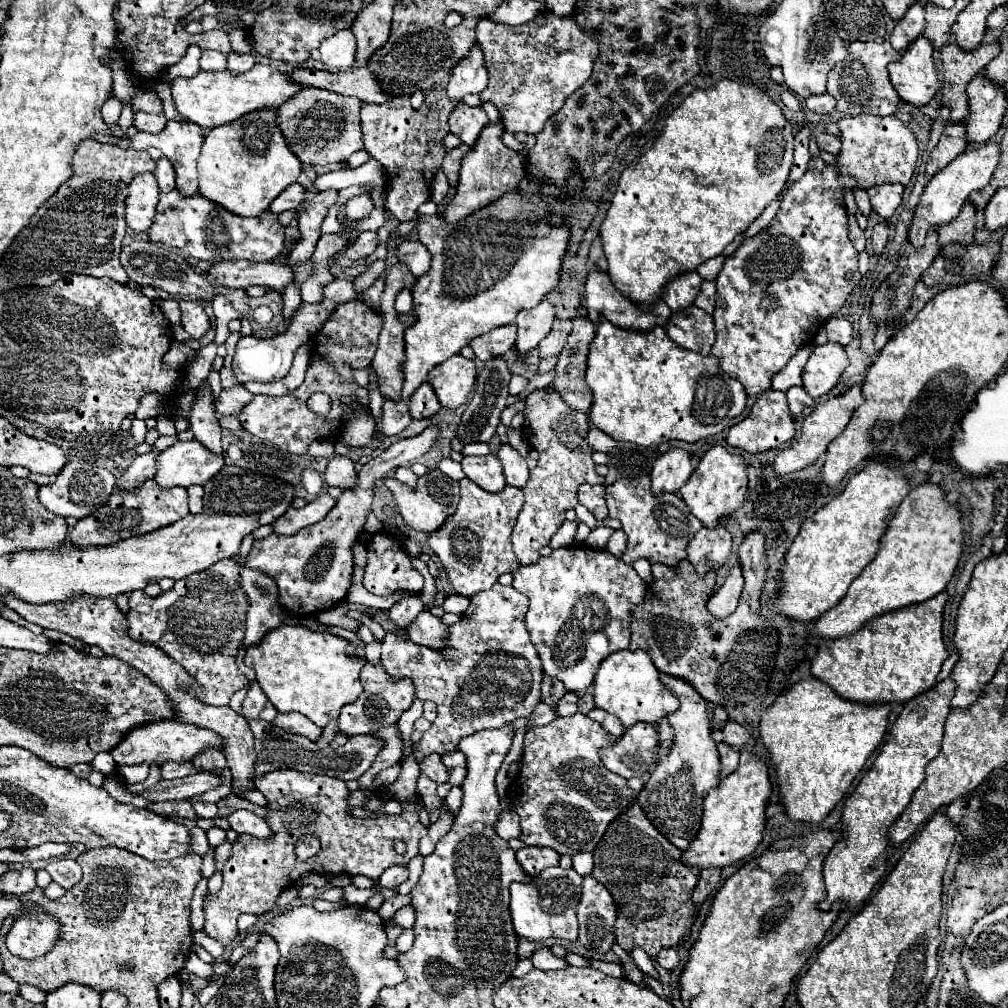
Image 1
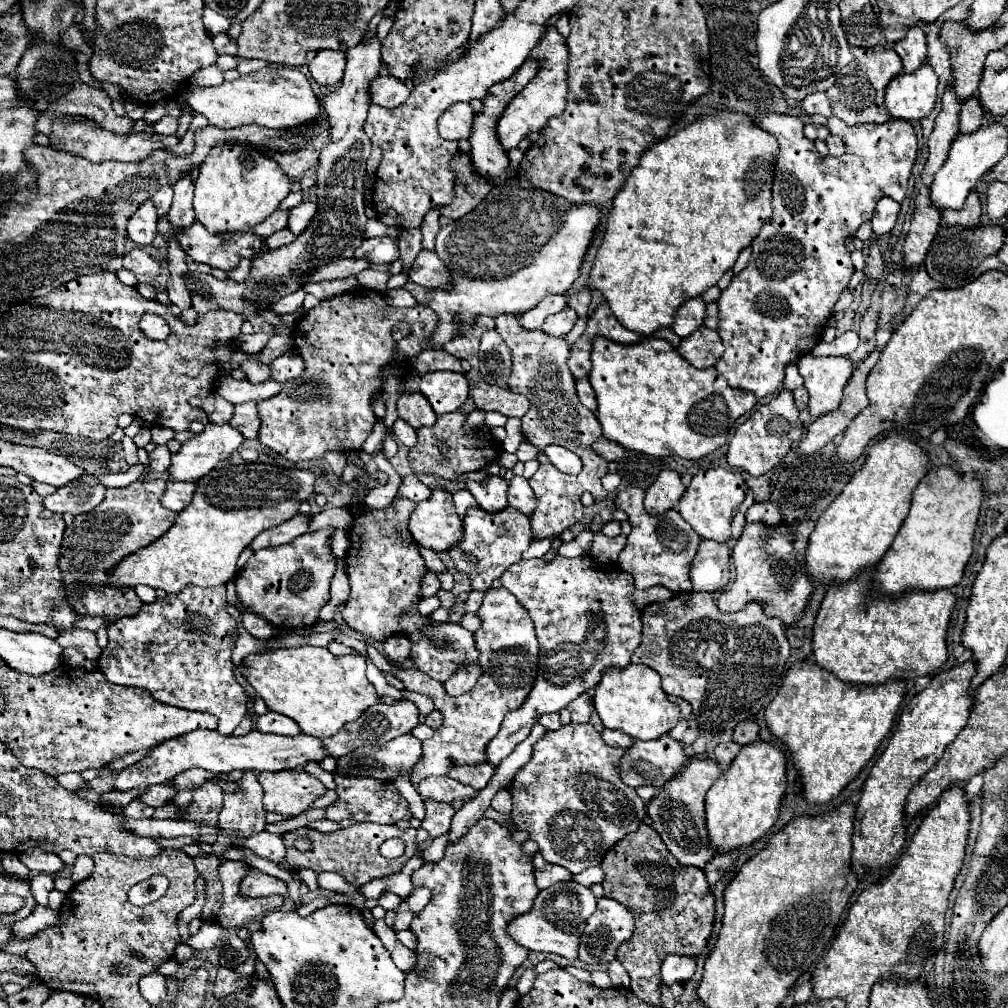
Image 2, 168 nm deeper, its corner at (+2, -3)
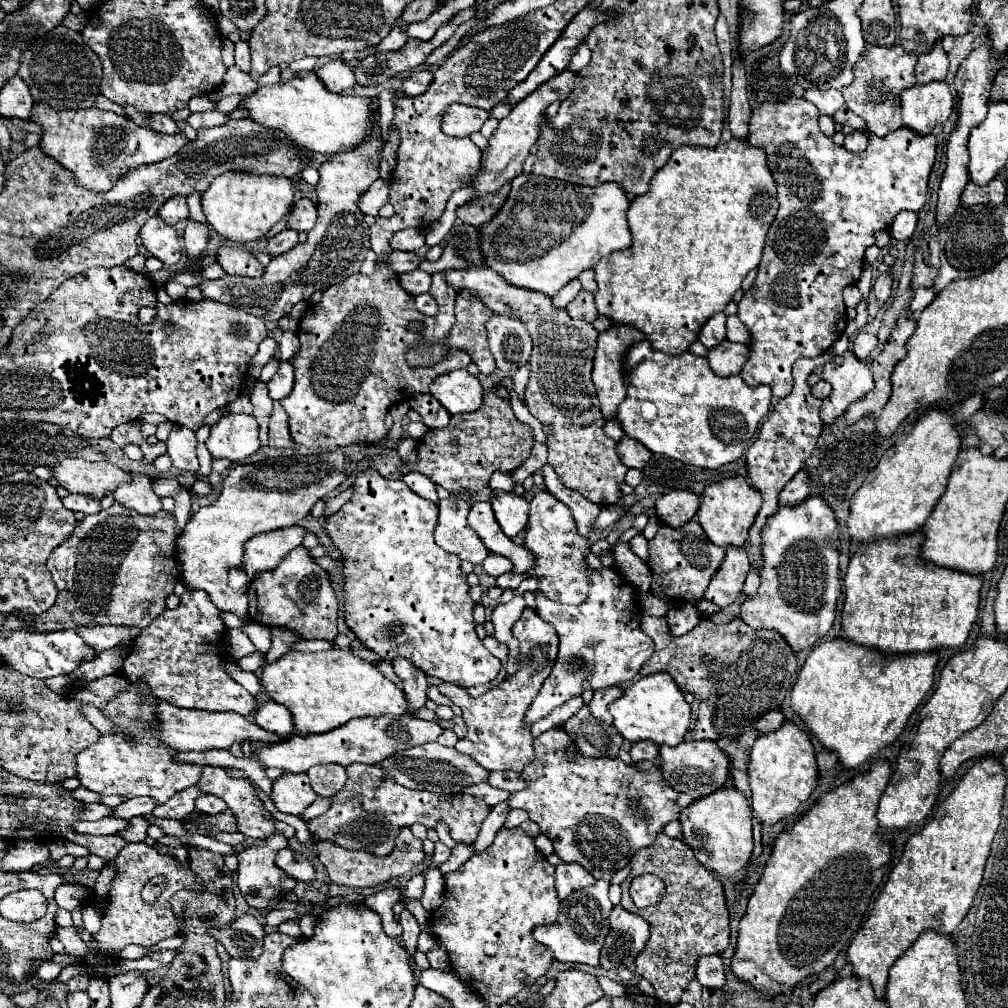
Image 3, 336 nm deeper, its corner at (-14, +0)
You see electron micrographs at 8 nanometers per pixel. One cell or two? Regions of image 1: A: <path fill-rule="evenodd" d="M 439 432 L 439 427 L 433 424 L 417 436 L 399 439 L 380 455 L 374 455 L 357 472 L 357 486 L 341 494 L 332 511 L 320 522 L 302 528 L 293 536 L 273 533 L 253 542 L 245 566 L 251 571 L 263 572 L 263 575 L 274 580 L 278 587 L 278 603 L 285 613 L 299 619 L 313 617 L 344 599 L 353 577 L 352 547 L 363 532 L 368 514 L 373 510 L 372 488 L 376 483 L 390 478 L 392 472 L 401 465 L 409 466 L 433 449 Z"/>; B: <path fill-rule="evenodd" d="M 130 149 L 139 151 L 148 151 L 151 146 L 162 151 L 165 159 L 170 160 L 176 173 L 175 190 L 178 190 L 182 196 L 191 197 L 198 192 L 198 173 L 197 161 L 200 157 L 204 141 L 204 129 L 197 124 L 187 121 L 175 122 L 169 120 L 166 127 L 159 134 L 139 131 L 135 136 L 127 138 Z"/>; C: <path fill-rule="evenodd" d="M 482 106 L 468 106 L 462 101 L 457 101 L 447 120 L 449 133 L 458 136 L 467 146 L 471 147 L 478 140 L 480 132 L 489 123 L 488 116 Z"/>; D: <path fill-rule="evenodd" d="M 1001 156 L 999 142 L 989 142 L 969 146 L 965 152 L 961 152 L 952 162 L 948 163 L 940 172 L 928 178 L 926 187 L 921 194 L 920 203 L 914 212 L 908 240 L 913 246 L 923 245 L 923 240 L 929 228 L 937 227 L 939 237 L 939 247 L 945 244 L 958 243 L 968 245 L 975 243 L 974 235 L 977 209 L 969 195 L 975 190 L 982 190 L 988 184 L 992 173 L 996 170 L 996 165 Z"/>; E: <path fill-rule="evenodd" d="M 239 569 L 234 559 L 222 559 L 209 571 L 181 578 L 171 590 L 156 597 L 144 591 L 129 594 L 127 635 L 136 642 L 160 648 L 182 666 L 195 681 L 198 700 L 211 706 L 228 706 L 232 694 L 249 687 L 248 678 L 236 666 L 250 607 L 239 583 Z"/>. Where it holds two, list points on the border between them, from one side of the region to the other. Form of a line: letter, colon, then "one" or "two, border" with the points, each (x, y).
A: one
B: one
C: one
D: two, border (968, 199), (963, 202), (959, 211), (952, 219), (946, 223), (941, 223), (937, 227)
E: one

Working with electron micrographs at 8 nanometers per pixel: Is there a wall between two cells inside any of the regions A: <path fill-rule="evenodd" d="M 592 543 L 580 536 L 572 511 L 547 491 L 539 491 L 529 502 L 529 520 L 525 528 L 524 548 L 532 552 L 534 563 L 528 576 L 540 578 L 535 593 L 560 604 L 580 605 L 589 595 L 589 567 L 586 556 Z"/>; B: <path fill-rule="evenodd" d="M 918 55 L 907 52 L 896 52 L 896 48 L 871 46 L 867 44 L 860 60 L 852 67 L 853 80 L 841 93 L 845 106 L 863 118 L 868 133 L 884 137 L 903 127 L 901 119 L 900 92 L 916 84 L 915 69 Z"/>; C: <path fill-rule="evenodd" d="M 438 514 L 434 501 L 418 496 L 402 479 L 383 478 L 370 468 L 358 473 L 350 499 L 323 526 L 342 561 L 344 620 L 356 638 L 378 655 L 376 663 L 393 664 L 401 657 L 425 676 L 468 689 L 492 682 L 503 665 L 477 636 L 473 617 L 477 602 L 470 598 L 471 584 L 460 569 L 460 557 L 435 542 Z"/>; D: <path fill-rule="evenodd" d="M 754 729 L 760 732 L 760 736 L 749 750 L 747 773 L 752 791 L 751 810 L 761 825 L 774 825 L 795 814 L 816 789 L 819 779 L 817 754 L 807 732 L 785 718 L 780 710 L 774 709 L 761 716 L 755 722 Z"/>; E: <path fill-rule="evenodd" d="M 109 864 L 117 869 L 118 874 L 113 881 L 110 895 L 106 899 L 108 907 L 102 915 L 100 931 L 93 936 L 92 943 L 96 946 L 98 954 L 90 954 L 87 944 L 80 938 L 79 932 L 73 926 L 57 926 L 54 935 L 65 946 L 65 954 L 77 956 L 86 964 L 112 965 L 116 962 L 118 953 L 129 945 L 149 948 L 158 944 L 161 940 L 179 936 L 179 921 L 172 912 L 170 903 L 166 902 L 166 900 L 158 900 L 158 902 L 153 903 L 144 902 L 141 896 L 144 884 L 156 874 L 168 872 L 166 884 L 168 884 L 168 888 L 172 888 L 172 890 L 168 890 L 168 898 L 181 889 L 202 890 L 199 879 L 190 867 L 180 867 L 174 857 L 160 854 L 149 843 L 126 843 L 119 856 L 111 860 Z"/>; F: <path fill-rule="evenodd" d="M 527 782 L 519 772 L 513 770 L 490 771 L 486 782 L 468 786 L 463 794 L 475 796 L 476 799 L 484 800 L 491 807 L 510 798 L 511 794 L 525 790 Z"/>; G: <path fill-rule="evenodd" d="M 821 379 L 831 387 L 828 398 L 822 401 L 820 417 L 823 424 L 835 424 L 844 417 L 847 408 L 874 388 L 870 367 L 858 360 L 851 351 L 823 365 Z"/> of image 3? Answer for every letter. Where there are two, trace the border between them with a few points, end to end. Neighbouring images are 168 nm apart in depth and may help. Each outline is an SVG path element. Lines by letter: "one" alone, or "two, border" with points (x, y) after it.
A: one
B: one
C: one
D: two, border (787, 719), (774, 731), (760, 734)
E: one
F: two, border (486, 782), (499, 787), (511, 793)
G: one

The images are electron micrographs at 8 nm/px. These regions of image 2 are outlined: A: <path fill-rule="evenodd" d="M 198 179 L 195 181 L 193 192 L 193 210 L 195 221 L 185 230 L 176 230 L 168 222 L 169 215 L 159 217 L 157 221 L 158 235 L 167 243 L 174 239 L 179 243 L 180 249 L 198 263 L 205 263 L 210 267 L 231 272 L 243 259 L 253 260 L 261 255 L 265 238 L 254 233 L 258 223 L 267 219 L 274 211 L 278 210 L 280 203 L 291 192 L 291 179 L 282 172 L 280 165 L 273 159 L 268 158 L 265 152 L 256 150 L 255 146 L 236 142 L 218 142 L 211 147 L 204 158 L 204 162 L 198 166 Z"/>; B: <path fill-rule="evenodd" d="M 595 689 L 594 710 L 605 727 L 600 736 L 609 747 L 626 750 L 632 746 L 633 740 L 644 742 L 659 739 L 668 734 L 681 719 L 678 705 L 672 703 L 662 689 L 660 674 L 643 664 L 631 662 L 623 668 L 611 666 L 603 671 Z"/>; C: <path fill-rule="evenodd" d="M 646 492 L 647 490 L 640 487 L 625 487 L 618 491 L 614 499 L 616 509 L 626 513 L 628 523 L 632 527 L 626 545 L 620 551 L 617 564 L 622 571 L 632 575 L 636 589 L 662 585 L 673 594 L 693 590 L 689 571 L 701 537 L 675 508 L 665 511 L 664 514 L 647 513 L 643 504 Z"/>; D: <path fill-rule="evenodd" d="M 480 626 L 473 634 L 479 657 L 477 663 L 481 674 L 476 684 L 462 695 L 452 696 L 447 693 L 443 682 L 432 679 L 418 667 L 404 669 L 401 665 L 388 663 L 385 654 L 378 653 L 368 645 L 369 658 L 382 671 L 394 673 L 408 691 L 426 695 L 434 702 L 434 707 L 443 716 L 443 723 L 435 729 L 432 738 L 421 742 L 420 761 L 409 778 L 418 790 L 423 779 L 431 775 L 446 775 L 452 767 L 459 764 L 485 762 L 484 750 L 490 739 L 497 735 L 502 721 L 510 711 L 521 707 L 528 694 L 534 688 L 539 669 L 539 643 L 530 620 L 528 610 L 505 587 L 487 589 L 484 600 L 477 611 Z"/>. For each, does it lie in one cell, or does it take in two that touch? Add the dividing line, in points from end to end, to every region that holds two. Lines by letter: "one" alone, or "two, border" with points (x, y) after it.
A: two, border (195, 220), (212, 233), (252, 230)
B: two, border (605, 728), (621, 730), (632, 740)
C: one
D: one

